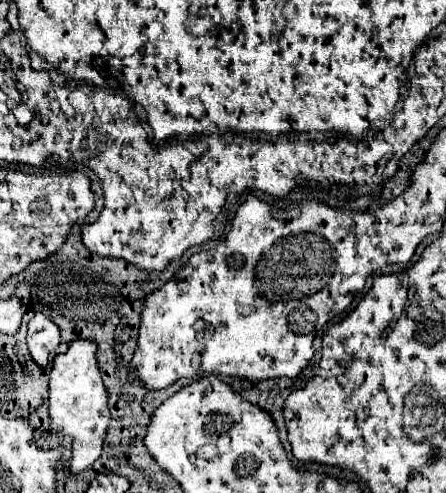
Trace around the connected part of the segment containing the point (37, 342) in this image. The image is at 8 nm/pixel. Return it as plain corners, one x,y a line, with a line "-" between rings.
35,313
35,317
29,321
29,331
27,331
27,345
33,361
45,367
49,361
49,353
55,351
59,343
61,343
59,327
47,315

